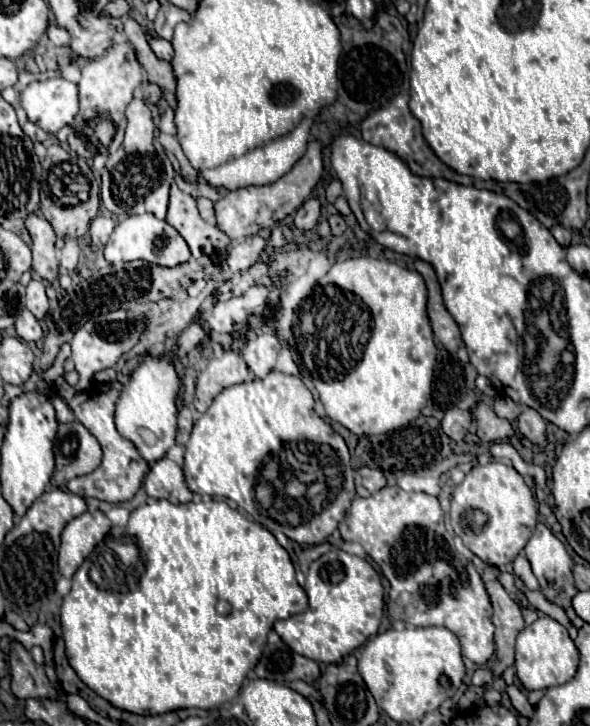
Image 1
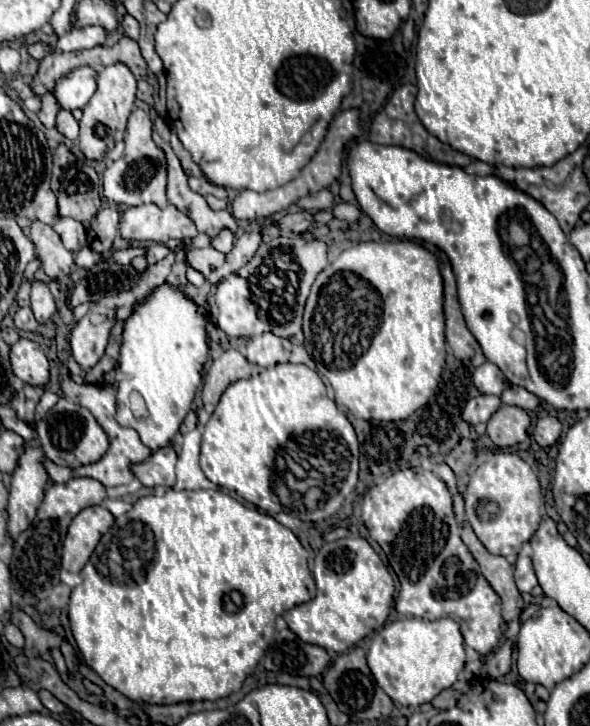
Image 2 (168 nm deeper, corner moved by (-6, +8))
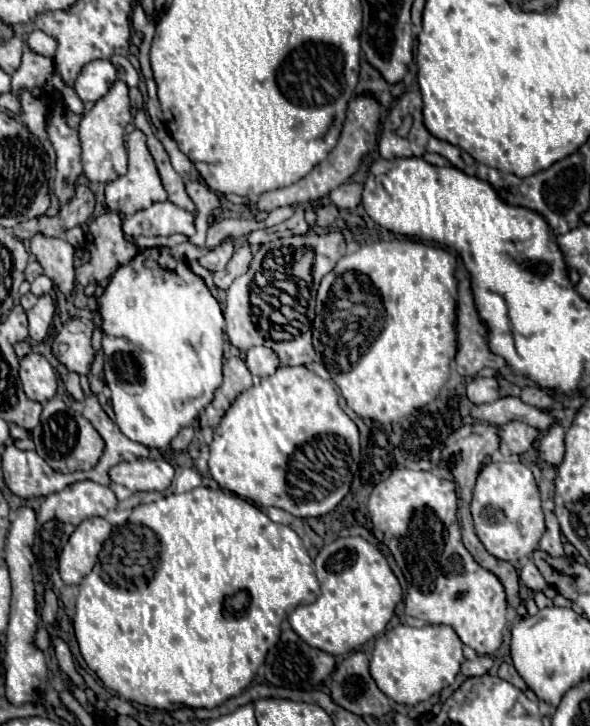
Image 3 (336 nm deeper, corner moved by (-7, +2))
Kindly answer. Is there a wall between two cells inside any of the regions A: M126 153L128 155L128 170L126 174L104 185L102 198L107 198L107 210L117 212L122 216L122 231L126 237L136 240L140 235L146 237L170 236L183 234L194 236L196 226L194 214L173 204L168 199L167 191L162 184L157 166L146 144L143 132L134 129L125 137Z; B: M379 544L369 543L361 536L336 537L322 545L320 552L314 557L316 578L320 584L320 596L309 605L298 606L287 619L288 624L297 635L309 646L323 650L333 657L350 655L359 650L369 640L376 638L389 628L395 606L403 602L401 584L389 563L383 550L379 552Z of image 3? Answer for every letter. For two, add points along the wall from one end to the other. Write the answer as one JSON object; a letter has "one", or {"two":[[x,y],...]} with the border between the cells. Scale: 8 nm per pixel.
{"A":{"two":[[168,199],[155,201],[145,209],[135,211],[123,217]]},"B":"one"}

